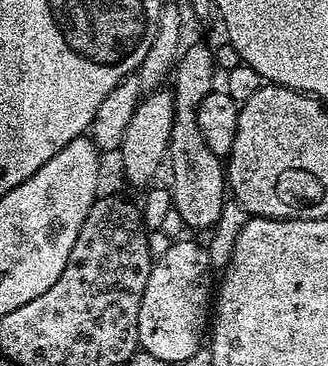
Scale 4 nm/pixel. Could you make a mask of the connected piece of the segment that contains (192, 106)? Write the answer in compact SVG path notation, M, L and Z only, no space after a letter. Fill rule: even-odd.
M191 45L179 54L173 70L173 131L169 135L169 169L171 165L171 203L174 212L191 229L207 229L219 221L223 213L223 193L225 197L225 165L201 136L201 127L197 124L197 107L201 107L201 99L216 88L215 55L212 46Z

